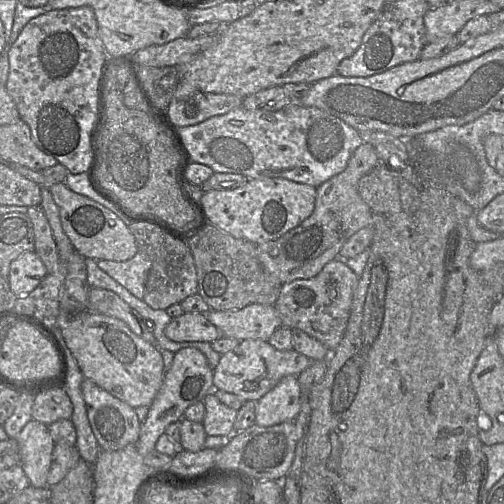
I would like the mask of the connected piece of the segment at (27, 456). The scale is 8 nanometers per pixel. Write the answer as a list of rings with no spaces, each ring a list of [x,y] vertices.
[[[32,419],[16,437],[23,470],[34,487],[48,487],[47,478],[55,445],[48,426]]]

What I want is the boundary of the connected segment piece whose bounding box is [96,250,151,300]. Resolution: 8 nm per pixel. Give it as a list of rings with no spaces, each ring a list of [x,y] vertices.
[[[139,251],[130,260],[124,262],[100,259],[96,261],[99,268],[126,288],[136,298],[143,300],[146,279],[151,268],[151,259]]]

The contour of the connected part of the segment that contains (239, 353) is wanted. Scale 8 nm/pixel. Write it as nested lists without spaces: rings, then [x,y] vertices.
[[[260,339],[242,340],[232,350],[221,356],[213,370],[213,387],[240,396],[245,401],[258,401],[288,375],[298,376],[313,361],[295,349],[278,350],[268,341]]]

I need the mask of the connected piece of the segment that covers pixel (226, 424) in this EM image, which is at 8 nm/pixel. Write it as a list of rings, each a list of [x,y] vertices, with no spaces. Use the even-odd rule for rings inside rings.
[[[210,393],[203,399],[206,414],[202,422],[207,436],[230,437],[234,432],[237,410],[227,407]]]

